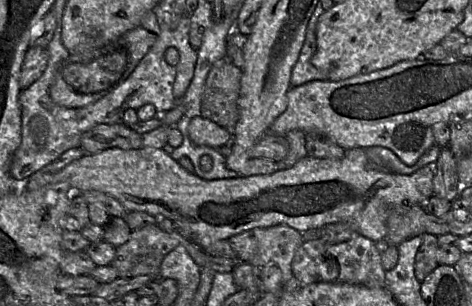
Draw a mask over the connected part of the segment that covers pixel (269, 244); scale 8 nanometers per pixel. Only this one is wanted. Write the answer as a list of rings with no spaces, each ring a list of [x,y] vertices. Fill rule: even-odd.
[[[278,224],[266,228],[254,228],[236,234],[229,239],[231,247],[237,254],[238,261],[247,262],[259,269],[268,265],[277,265],[282,272],[282,283],[291,278],[293,274],[293,259],[297,249],[304,243],[304,234],[284,224]]]

